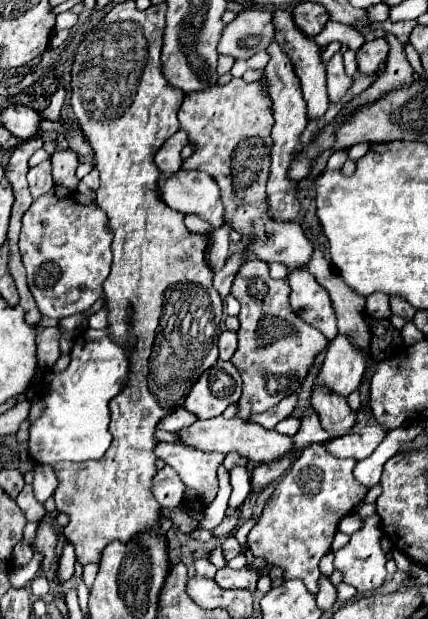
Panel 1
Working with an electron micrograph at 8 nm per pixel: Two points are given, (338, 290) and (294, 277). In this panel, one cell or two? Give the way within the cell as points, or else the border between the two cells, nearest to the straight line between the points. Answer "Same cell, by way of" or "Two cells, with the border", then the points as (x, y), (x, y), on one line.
Two cells, with the border (307, 267), (307, 270), (315, 277), (315, 280), (327, 290), (331, 297), (337, 317), (338, 333)

